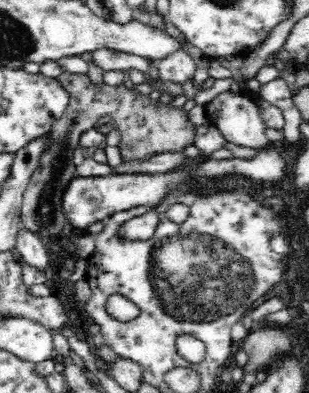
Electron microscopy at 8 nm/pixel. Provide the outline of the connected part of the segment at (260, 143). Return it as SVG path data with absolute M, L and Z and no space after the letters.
M231 90L218 94L206 104L209 121L221 132L225 141L236 146L259 149L271 142L266 138L268 127L258 107L259 101L249 93L233 93Z

